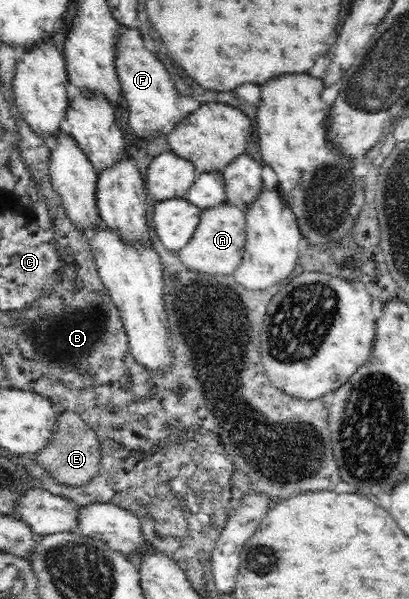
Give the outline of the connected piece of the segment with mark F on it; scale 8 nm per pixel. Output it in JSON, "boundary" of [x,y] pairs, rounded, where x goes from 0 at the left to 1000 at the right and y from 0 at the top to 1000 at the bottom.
{"boundary":[[[296,43],[284,68],[279,107],[293,134],[303,165],[318,182],[315,210],[337,229],[386,229],[391,222],[416,222],[435,202],[445,202],[445,189],[430,182],[430,149],[425,139],[401,115],[401,109],[377,95],[347,72],[347,58],[323,45]]]}

